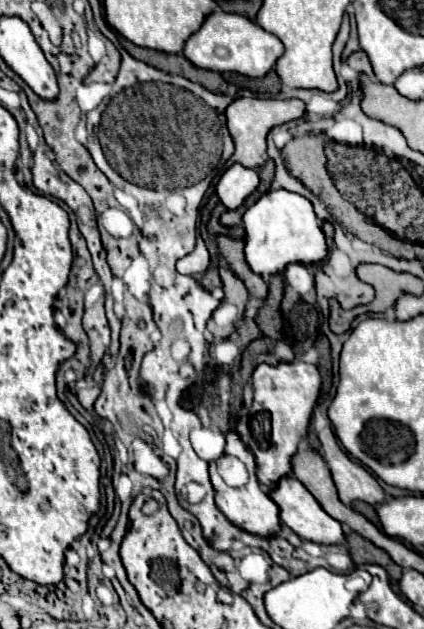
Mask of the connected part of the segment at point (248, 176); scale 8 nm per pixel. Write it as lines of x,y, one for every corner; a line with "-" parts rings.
233,164
225,170
217,184
217,196
227,210
237,210
247,196
255,192
259,176
255,170
249,170
241,164

